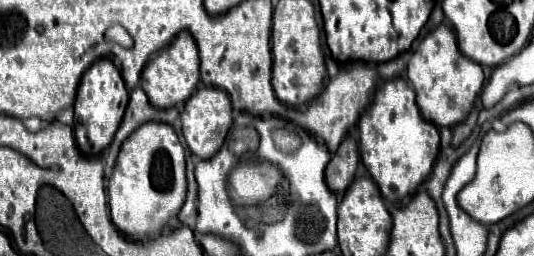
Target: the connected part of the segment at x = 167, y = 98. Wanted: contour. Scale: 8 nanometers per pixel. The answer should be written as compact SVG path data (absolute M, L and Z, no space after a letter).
M181 32L165 50L161 50L143 70L141 88L149 96L151 106L167 110L185 102L199 84L199 54L197 44L193 42L189 32Z

